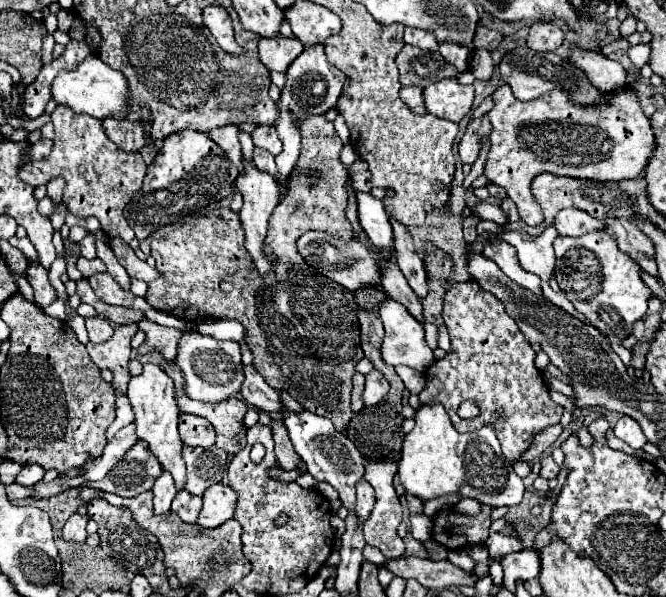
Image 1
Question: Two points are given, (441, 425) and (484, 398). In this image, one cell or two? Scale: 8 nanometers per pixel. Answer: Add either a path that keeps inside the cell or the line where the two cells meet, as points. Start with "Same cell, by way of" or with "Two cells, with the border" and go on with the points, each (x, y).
Two cells, with the border (423, 403), (437, 403), (445, 407), (455, 430), (460, 433), (478, 432), (486, 425), (493, 425), (493, 430), (499, 439), (502, 452)

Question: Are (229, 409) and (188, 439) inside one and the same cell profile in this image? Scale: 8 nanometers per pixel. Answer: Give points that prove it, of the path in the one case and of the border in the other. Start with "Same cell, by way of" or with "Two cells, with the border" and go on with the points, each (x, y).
Two cells, with the border (180, 413), (193, 413), (197, 416), (202, 416), (203, 418), (206, 418), (213, 425), (216, 434), (215, 445)

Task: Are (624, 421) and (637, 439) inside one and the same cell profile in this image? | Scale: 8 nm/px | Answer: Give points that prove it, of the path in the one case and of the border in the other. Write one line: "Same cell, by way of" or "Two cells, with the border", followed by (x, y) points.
Same cell, by way of (628, 429)

